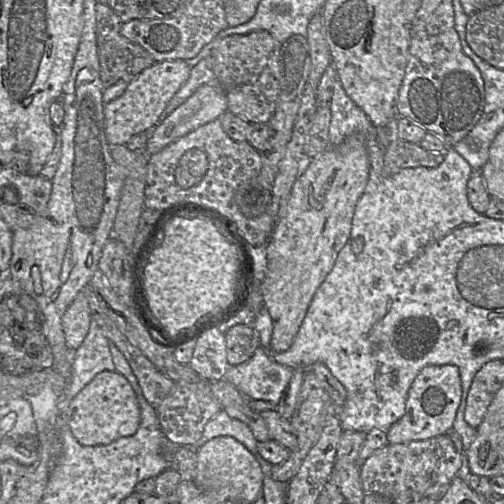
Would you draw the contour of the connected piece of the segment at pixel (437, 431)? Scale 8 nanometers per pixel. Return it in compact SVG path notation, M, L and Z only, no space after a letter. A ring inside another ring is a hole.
M457 366L424 367L408 391L404 415L387 430L387 444L408 443L447 434L452 429L461 395L461 378Z

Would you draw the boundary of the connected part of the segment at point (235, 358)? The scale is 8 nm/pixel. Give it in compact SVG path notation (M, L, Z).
M235 325L225 332L226 355L229 366L247 361L260 346L258 332L252 325Z

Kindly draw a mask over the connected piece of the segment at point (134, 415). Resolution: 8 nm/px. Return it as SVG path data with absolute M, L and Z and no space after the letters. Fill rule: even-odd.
M102 371L70 401L65 423L83 446L107 445L119 438L132 436L140 424L137 396L123 375L117 371Z

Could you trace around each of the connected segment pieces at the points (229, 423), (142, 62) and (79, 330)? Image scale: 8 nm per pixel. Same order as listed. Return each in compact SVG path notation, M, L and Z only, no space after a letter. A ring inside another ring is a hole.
M221 410L205 424L199 446L219 436L229 436L243 444L259 462L263 473L263 481L267 481L269 484L271 474L268 467L273 465L259 455L257 451L258 441L254 438L247 424L231 418L225 411Z
M96 3L96 41L100 64L100 78L103 89L119 81L131 82L144 69L155 63L152 55L140 45L131 42L120 33L122 22L118 15L107 5Z
M79 292L61 318L66 345L77 349L84 341L91 322L89 302L84 292Z

